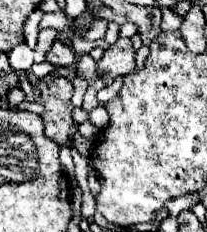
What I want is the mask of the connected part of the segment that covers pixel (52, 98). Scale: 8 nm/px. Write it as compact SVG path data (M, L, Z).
M43 77L35 87L41 95L37 103L45 105L43 125L45 135L57 141L59 145L71 145L71 137L75 135L75 123L71 119L71 93L73 83L63 77Z

